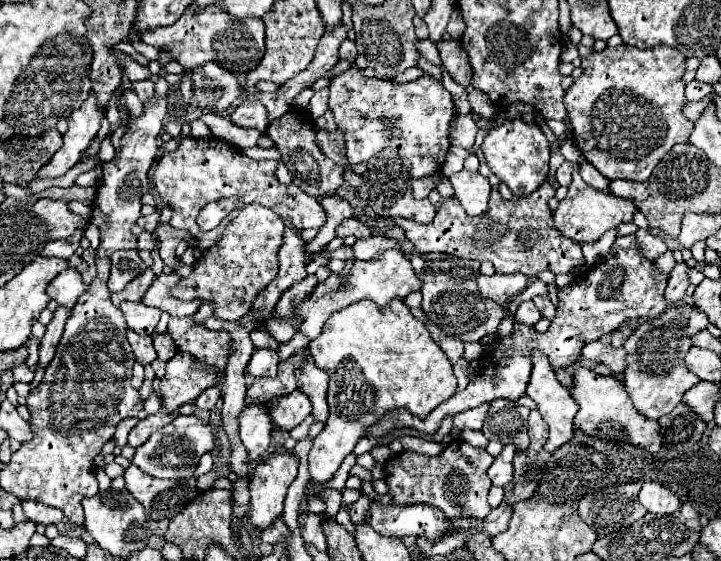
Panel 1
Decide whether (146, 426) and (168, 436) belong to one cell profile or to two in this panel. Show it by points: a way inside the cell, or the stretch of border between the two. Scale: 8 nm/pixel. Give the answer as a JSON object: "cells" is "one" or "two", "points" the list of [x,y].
{"cells":"two","points":[[135,449],[145,444],[146,440],[149,440],[149,437],[154,432],[175,420],[175,417],[178,417],[180,414]]}

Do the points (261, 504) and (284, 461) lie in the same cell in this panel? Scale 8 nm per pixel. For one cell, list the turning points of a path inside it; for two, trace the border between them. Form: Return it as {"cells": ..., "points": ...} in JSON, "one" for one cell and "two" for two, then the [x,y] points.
{"cells":"one","points":[[280,482]]}

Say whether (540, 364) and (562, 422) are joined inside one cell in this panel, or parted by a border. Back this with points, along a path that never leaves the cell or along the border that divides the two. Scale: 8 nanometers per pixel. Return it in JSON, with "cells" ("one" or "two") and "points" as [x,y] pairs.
{"cells":"one","points":[[544,401]]}

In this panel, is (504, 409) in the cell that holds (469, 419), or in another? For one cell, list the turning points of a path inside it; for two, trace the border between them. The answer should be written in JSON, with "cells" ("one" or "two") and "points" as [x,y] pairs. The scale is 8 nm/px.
{"cells":"two","points":[[481,430],[486,414],[488,414],[488,410],[490,409],[490,403]]}

